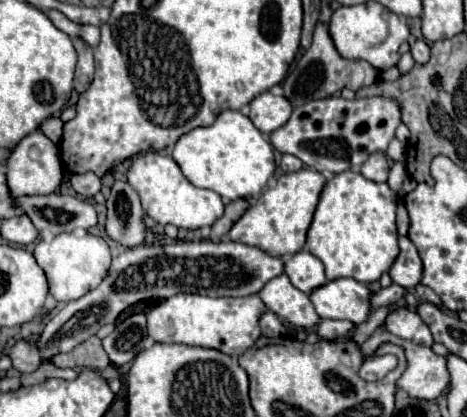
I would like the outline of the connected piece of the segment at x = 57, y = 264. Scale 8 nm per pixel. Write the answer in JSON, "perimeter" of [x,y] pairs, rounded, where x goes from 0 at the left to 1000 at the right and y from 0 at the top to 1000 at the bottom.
{"perimeter":[[[128,559],[111,578],[81,578],[73,597],[81,635],[94,645],[107,707],[120,722],[146,727],[180,712],[188,698],[206,693],[236,645],[236,597],[218,568],[193,559]]]}

